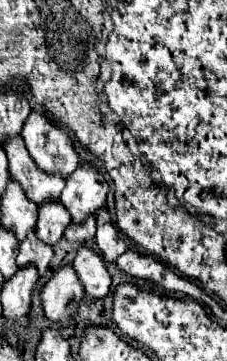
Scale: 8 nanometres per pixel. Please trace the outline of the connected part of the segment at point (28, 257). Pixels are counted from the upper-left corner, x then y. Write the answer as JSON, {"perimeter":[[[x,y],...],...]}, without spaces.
{"perimeter":[[[29,232],[27,238],[21,242],[19,246],[19,256],[17,256],[17,266],[29,266],[29,262],[33,262],[39,270],[39,276],[43,276],[49,270],[49,262],[53,258],[53,250],[43,244],[35,232]]]}

